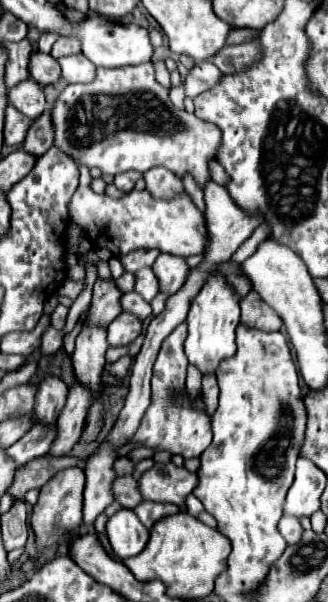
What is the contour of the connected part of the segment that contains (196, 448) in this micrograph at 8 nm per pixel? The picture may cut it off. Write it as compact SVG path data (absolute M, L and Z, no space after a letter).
M182 322L164 342L160 348L160 354L154 364L154 374L152 374L152 402L130 438L130 444L134 446L146 446L156 452L170 452L170 454L180 454L184 460L200 456L212 442L212 428L210 428L210 418L204 414L204 410L196 410L192 406L182 404L182 388L186 382L186 368L188 360L184 354L184 338L186 338L186 322Z

